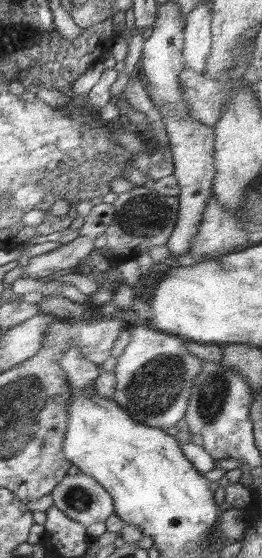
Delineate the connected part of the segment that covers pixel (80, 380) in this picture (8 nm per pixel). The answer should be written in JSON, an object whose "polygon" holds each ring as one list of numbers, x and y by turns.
{"polygon":[[79,344,64,352,59,364,68,371,69,382,74,389,83,390,88,384,93,384,101,371,100,366,82,354]]}

